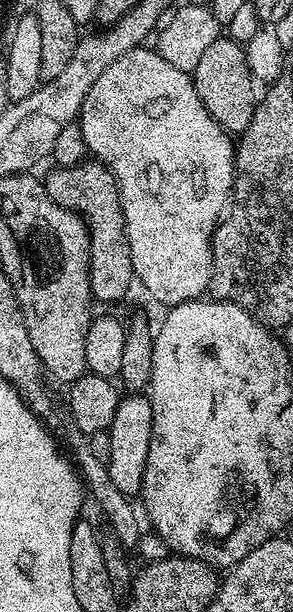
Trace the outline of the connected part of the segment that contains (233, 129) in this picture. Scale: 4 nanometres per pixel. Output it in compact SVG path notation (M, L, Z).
M221 35L202 54L196 69L190 73L192 81L196 84L198 99L206 107L206 111L229 135L242 135L246 127L250 127L250 119L254 115L258 104L257 86L247 66L245 46L230 38Z

